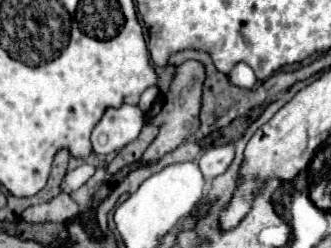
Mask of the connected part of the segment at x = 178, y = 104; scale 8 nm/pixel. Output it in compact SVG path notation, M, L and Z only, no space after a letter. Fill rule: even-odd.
M186 61L176 67L176 75L172 79L170 89L156 99L148 115L152 117L152 123L158 127L156 139L150 143L150 147L142 155L142 163L158 161L162 155L174 151L180 143L184 143L194 131L200 127L200 97L202 97L202 83L204 83L204 67L198 61Z

